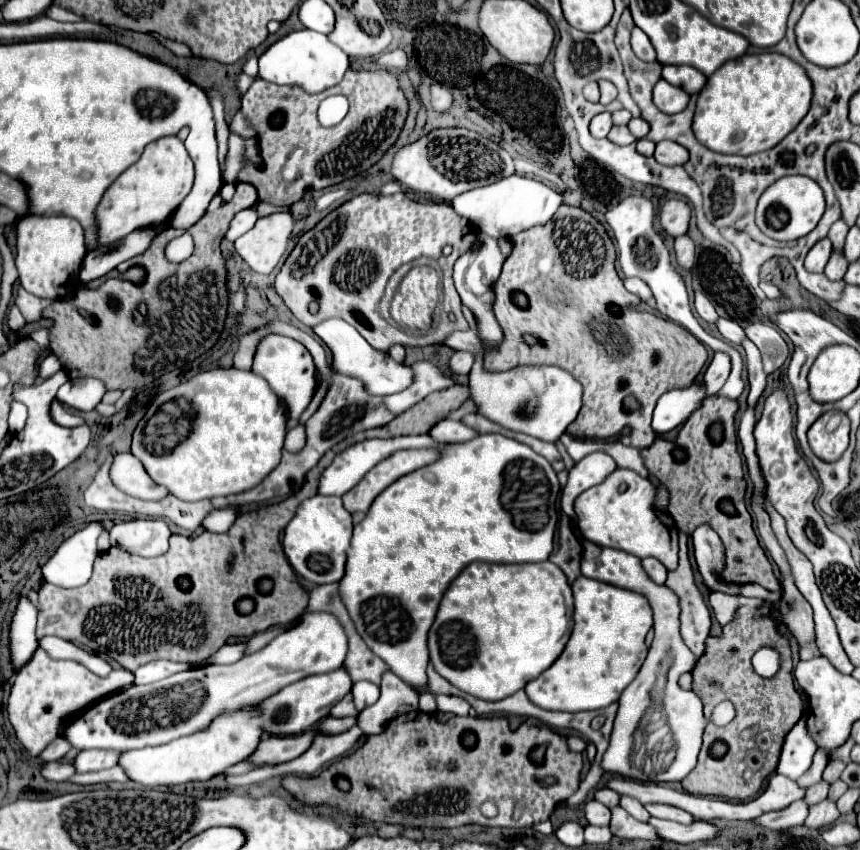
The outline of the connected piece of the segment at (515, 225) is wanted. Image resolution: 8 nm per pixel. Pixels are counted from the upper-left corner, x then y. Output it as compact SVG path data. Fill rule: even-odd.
M517 174L507 176L503 180L497 180L495 184L463 192L451 202L453 210L459 216L475 222L481 232L495 236L495 238L513 236L513 234L527 230L535 224L545 224L547 220L551 220L551 216L555 214L555 210L561 204L563 204L563 200L561 200L559 192L541 184L539 180L517 176Z

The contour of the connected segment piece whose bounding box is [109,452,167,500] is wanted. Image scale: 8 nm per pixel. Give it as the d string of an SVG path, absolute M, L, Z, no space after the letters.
M131 452L115 454L109 476L111 482L129 496L141 500L161 500L163 496L167 496L167 488L151 482L143 464Z

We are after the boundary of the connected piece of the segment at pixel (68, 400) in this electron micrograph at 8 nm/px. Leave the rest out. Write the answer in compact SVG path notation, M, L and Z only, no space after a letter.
M97 378L67 380L57 392L57 400L61 404L67 404L67 406L75 408L75 410L89 412L101 402L105 390L107 390L105 384Z

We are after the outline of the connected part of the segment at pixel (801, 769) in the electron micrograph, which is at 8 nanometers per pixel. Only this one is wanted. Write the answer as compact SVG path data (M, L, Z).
M801 718L785 738L779 766L775 772L783 774L791 780L799 780L811 766L815 752L817 752L817 746L815 746L813 738L809 736L805 718Z

